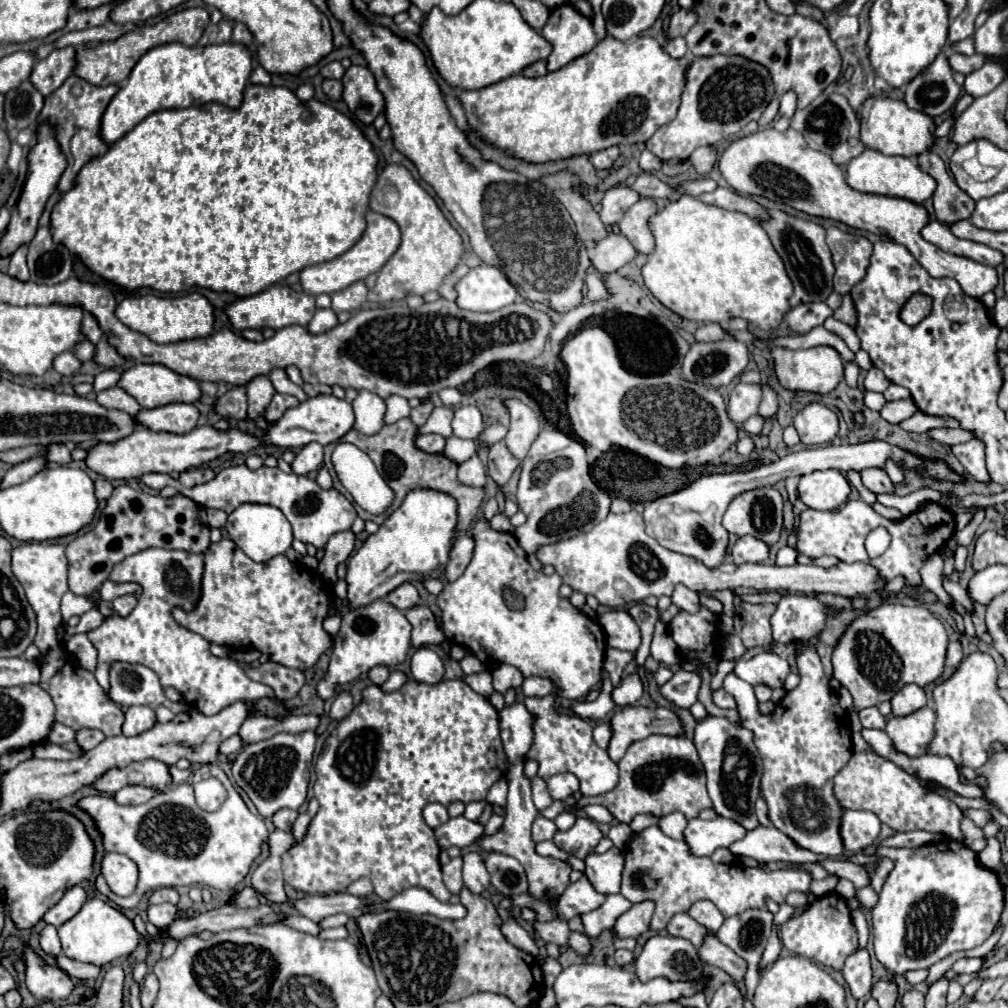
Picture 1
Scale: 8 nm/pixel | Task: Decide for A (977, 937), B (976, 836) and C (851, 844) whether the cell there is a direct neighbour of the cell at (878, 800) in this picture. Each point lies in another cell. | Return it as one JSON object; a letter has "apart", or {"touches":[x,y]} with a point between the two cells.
{"A":{"touches":[954,839]},"B":{"touches":[960,829]},"C":{"touches":[865,810]}}

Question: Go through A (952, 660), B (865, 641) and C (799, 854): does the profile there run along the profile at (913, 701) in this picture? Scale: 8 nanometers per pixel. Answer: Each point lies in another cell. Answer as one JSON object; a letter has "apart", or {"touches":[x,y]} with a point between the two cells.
{"A":"apart","B":{"touches":[903,687]},"C":"apart"}

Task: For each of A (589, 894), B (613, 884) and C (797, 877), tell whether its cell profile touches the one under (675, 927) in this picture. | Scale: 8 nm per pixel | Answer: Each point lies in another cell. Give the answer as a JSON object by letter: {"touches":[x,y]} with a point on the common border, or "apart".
{"A":"apart","B":"apart","C":{"touches":[672,916]}}

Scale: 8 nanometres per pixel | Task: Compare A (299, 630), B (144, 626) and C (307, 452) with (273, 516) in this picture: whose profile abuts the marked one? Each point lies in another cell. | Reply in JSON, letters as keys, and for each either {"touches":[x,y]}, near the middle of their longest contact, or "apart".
{"A":{"touches":[249,556]},"B":"apart","C":"apart"}

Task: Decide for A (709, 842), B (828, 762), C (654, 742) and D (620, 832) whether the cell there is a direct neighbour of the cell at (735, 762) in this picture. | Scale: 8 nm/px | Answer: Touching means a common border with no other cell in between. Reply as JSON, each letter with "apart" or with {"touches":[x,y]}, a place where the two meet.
{"A":{"touches":[733,820]},"B":{"touches":[759,754]},"C":{"touches":[704,773]},"D":"apart"}

